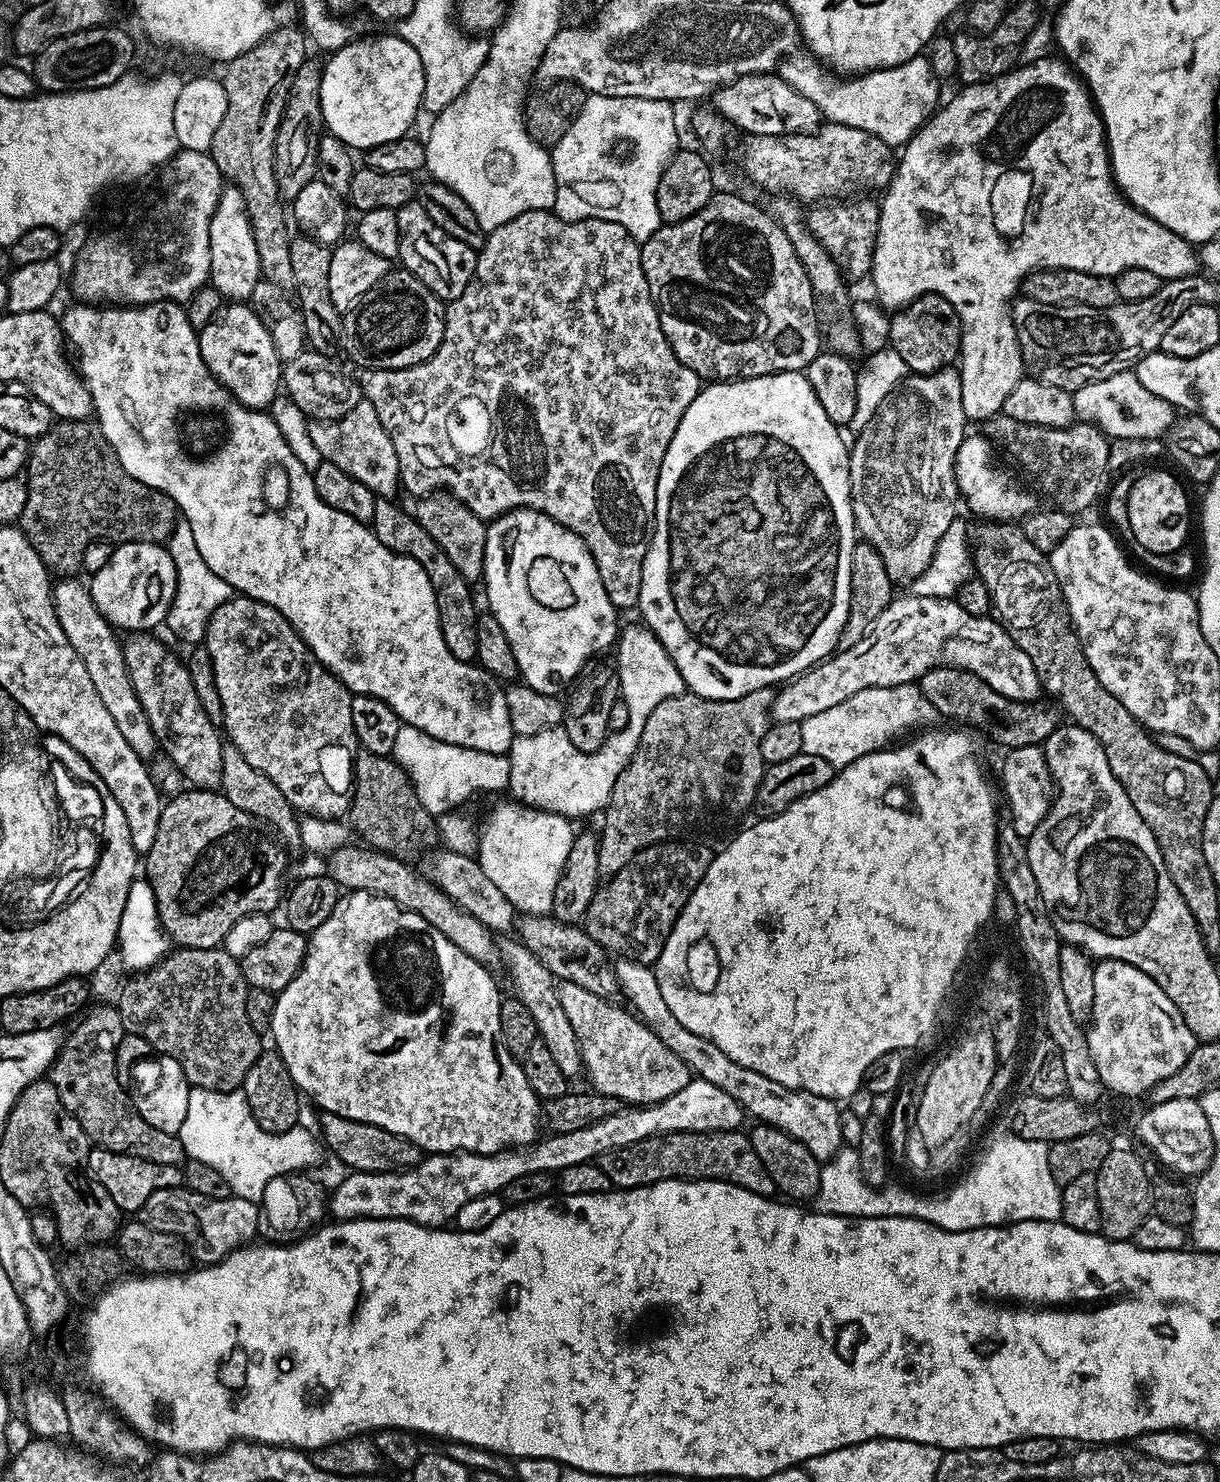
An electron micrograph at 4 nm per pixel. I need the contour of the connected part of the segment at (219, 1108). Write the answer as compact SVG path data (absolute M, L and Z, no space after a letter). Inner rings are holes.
M192 1088L188 1093L186 1122L182 1122L178 1135L185 1157L214 1167L235 1195L253 1202L263 1201L264 1191L277 1178L314 1167L322 1153L321 1141L313 1133L312 1137L304 1126L291 1128L289 1132L262 1130L254 1114L250 1114L250 1106L240 1090L211 1092Z

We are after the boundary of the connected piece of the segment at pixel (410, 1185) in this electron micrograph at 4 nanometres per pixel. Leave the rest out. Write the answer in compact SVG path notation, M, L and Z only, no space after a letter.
M699 1078L689 1079L686 1086L682 1086L682 1090L678 1090L678 1094L670 1094L670 1098L666 1098L657 1104L641 1104L639 1106L626 1106L618 1114L610 1114L606 1118L602 1118L598 1122L594 1122L590 1126L586 1126L586 1130L570 1130L570 1134L545 1135L543 1138L537 1139L534 1144L525 1144L522 1148L507 1148L504 1152L495 1152L492 1156L483 1156L477 1152L457 1152L455 1154L428 1154L421 1159L420 1163L414 1168L406 1168L402 1172L353 1172L347 1173L348 1177L337 1186L332 1192L332 1208L330 1204L330 1212L332 1212L337 1221L341 1220L409 1220L415 1224L421 1224L424 1228L444 1228L448 1223L455 1221L458 1210L462 1210L462 1206L466 1206L466 1202L470 1202L470 1198L478 1198L485 1196L491 1192L503 1193L506 1186L510 1186L510 1182L514 1182L514 1178L522 1178L522 1174L534 1174L535 1172L546 1172L549 1174L558 1174L566 1166L578 1166L578 1162L592 1162L596 1157L606 1154L610 1150L618 1150L622 1146L630 1146L630 1142L642 1142L651 1136L661 1136L662 1134L670 1134L671 1132L735 1132L741 1127L740 1123L746 1120L746 1113L734 1098L730 1098L730 1094L726 1094L726 1090L720 1090L718 1086L714 1086L714 1082L706 1082Z

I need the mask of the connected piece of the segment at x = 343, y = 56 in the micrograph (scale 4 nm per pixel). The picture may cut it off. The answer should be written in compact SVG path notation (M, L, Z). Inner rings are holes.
M392 32L386 36L362 36L329 55L327 60L321 69L319 98L321 119L331 135L338 137L350 150L365 152L383 142L396 141L412 130L411 126L423 107L425 92L422 58L414 46Z

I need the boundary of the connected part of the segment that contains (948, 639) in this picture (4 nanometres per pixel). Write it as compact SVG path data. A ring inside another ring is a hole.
M913 594L897 595L878 614L874 626L854 646L840 648L826 660L821 660L806 672L792 677L773 695L771 719L775 722L794 722L800 724L814 714L822 714L822 710L830 710L830 706L838 706L838 702L846 702L846 698L854 698L858 690L867 688L885 688L919 681L922 674L931 668L961 668L970 670L970 674L978 674L982 682L989 684L1002 698L1010 698L1014 702L1027 705L1041 699L1040 679L1034 670L1034 662L1030 662L1030 654L1022 650L1006 634L1006 630L995 619L988 616L966 614L955 599L942 597L920 597Z

